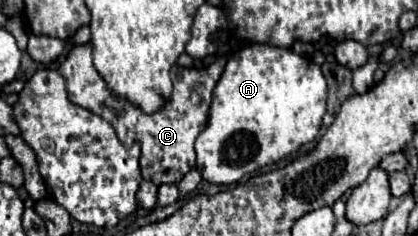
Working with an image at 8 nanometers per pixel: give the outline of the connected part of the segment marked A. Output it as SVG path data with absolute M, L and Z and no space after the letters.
M249 44L225 66L215 90L209 124L195 142L197 170L211 184L235 184L243 176L297 152L321 130L327 82L321 68L289 48Z

